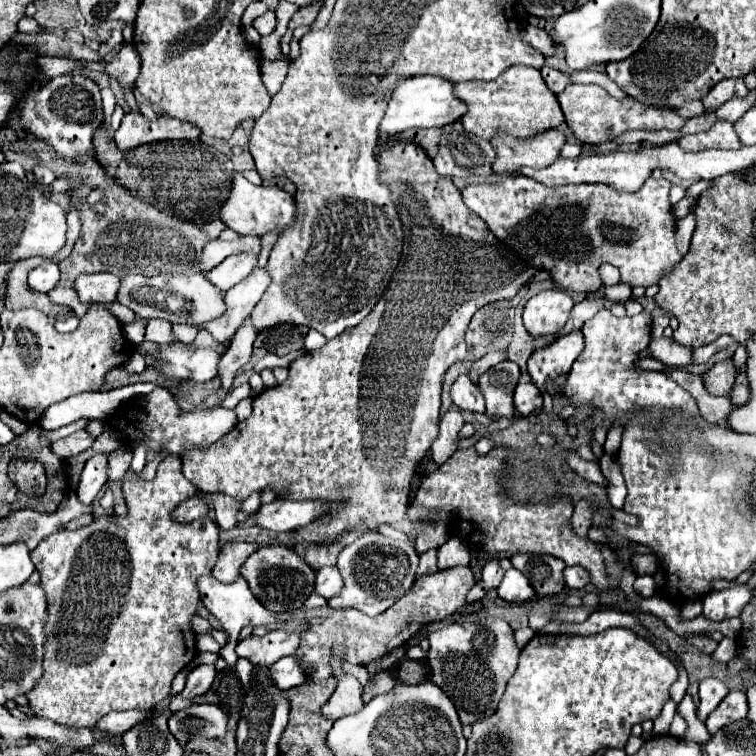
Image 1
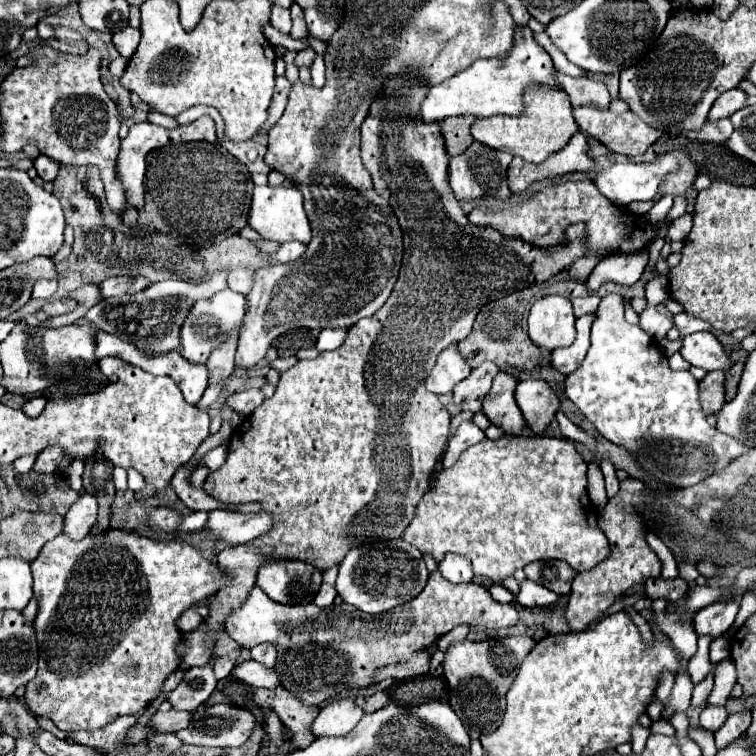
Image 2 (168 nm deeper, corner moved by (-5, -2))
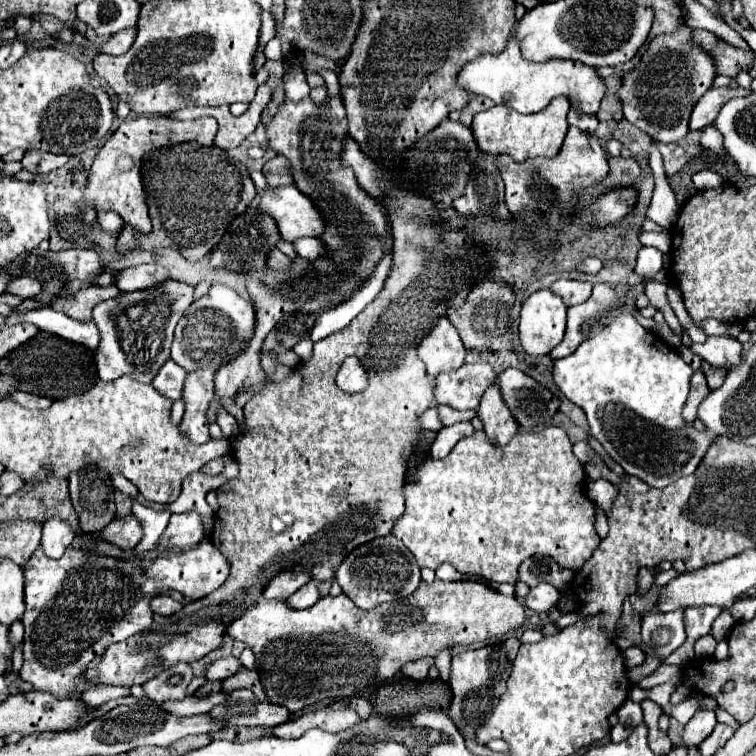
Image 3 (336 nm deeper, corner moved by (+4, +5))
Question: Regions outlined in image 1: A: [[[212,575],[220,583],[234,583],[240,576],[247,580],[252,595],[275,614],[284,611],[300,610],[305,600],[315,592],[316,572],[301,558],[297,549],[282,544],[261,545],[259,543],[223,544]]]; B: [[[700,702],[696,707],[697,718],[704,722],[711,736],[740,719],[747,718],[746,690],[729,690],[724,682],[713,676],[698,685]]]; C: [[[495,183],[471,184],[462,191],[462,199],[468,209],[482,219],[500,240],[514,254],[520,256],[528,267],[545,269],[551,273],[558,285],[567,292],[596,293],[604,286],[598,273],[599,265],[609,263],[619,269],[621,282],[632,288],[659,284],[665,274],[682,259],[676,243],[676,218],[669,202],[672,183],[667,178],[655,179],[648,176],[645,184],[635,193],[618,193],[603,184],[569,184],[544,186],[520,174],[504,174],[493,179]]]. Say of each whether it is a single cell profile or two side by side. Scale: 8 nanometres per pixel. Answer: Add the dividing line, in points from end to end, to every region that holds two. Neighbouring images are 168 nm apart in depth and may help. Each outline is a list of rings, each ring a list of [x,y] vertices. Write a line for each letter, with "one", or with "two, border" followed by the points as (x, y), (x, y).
A: two, border (262, 546), (258, 547), (242, 563), (239, 567), (240, 575)
B: two, border (730, 690), (707, 716), (705, 721)
C: one

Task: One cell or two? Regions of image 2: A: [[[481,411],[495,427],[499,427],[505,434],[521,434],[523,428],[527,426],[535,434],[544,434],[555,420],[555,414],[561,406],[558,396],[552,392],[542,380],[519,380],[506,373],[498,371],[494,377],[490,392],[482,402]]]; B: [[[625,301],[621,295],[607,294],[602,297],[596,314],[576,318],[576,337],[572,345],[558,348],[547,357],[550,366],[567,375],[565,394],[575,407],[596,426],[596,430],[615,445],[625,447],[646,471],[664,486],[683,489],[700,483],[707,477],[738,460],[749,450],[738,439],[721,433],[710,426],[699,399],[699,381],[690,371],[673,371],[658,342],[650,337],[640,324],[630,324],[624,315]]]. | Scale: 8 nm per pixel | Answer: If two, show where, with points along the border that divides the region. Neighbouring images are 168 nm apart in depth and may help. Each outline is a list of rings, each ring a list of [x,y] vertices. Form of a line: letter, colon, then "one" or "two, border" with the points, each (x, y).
A: two, border (518, 379), (514, 397), (527, 425)
B: two, border (595, 314), (590, 326), (590, 343), (586, 354), (579, 365), (567, 376)

